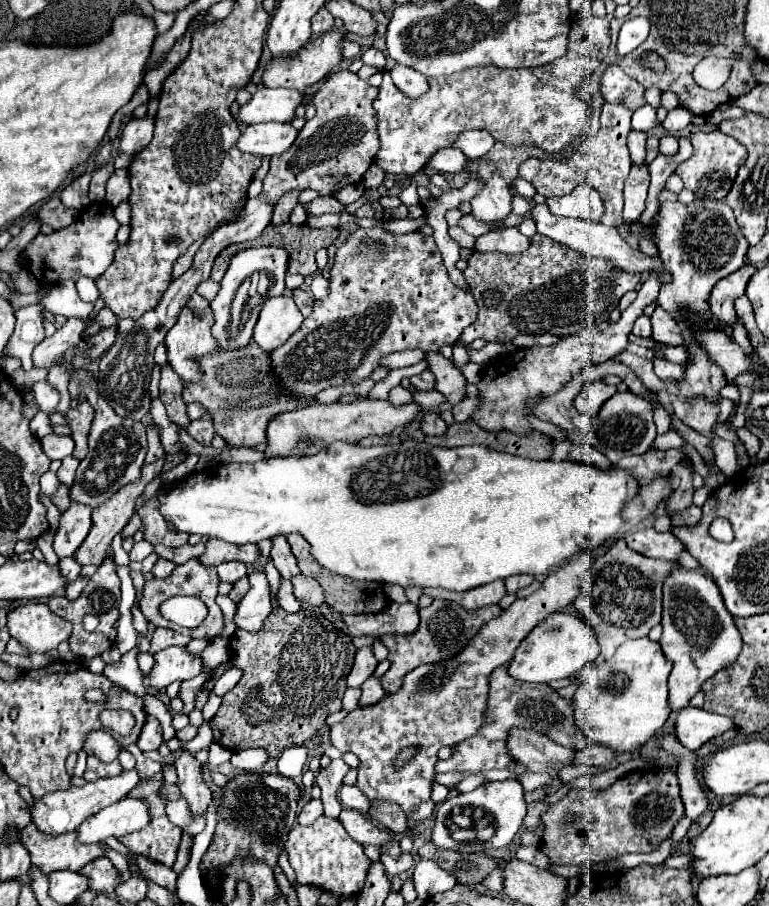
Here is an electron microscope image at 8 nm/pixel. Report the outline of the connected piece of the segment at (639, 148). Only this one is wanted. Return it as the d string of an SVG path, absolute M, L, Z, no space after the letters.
M631 129L627 135L627 147L631 151L631 161L635 165L645 163L645 139L647 139L647 131Z

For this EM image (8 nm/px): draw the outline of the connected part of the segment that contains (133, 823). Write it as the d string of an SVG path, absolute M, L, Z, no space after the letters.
M121 799L91 815L77 827L77 839L81 843L103 843L107 837L123 837L127 833L139 831L151 821L145 801L141 799Z

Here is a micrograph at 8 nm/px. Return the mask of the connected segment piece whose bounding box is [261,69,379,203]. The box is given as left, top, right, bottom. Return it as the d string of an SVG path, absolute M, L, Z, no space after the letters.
M345 69L335 71L313 97L317 113L299 131L295 147L289 147L283 155L271 157L271 169L261 191L263 199L275 203L287 191L297 189L315 189L319 195L335 195L347 185L359 185L379 151L377 113L371 107L375 95L377 89L359 79L355 73Z

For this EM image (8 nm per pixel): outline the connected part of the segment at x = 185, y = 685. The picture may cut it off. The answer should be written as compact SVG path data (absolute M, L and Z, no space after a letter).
M203 671L197 677L181 683L179 697L184 703L182 713L189 715L195 707L195 698L197 691L203 683L211 676L212 671Z

